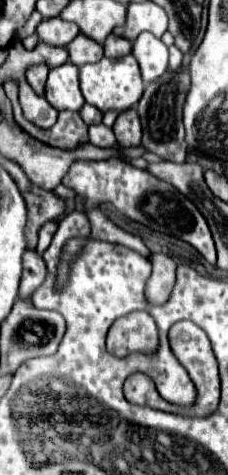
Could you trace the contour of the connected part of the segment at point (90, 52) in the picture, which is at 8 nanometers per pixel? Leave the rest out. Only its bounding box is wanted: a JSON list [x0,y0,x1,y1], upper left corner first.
[67,33,103,67]

